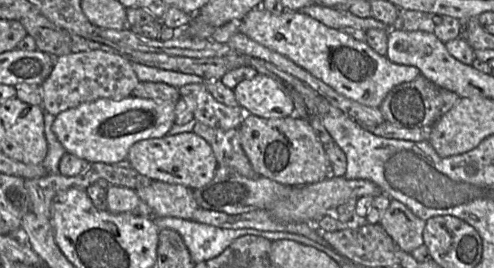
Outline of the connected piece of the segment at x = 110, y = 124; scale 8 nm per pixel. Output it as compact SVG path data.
M133 96L118 101L103 98L60 113L52 124L52 131L66 153L89 163L116 164L127 159L128 151L135 143L166 136L175 125L175 107L176 103L172 101Z

